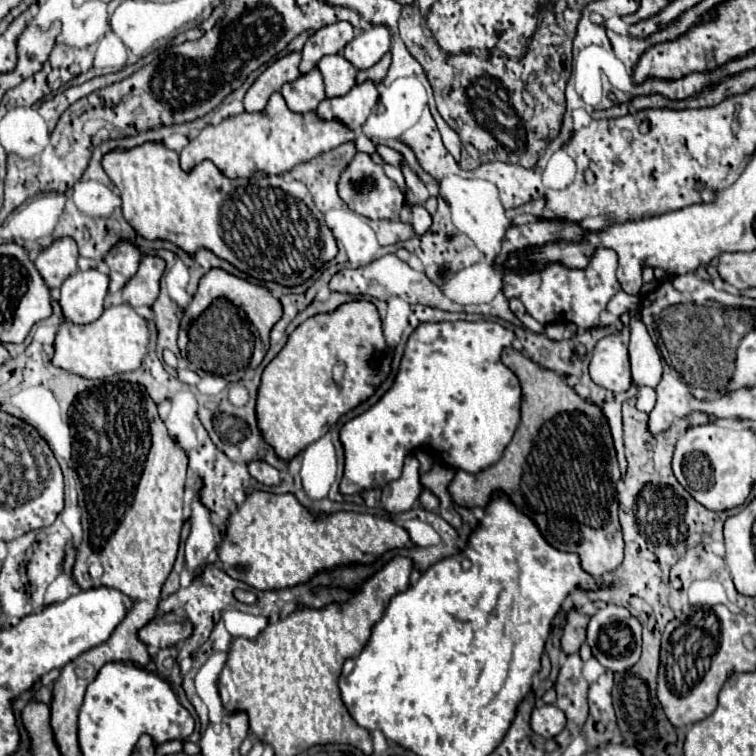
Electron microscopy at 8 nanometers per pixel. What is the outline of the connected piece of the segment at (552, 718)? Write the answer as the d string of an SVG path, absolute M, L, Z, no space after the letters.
M541 705L541 707L535 707L533 709L533 715L531 715L531 729L545 737L545 739L551 739L555 735L559 735L565 727L565 713L555 707L555 705Z

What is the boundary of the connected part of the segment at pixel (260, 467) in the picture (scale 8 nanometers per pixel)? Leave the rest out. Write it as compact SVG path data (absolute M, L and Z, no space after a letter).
M251 461L249 473L251 473L251 477L255 477L259 483L265 483L265 485L279 485L281 483L279 471L265 461Z

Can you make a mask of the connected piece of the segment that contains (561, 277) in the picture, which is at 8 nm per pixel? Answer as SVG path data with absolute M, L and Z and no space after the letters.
M597 249L589 267L585 271L565 269L561 265L549 265L543 271L533 271L527 275L505 273L503 275L503 293L507 299L517 297L525 311L539 323L575 323L583 329L599 325L599 315L607 307L609 299L621 289L615 277L617 271L617 253L611 249Z

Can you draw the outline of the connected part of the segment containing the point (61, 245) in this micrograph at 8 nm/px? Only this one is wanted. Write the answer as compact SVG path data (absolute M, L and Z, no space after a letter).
M57 239L51 247L39 253L35 259L35 267L41 273L43 281L49 289L59 287L69 275L77 273L77 245L73 239Z

